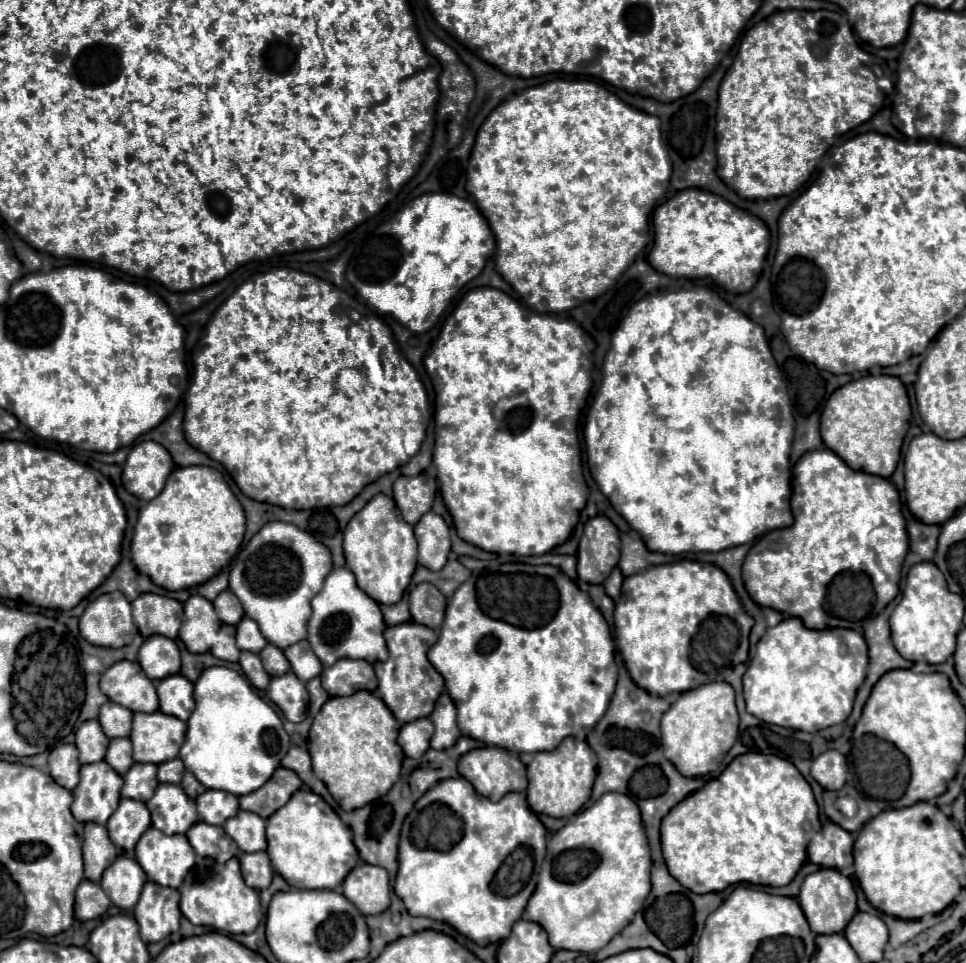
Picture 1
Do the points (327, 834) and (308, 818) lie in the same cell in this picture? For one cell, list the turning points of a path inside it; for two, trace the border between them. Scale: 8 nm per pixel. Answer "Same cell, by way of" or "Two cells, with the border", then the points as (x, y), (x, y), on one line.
Same cell, by way of (314, 832)

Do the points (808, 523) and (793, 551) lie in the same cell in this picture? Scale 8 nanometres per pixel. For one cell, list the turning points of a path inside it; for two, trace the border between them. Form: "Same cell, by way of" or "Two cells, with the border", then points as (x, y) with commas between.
Same cell, by way of (798, 532)

